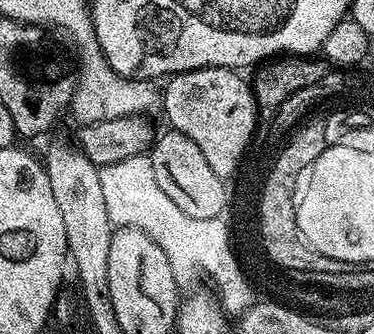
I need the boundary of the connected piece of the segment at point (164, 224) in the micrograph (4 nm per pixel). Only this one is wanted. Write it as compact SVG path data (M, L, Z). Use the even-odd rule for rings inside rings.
M148 154L123 158L123 162L100 165L98 169L102 183L103 206L107 206L107 218L114 229L134 228L143 230L171 262L171 274L175 274L178 285L193 284L201 275L213 283L216 299L222 309L229 314L240 314L253 302L249 299L249 288L234 263L233 255L227 246L228 226L221 218L191 218L183 214L155 179L155 169L151 166Z

